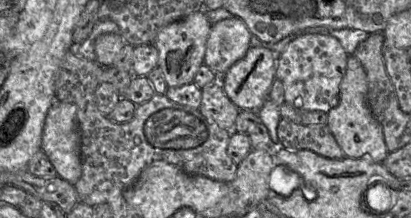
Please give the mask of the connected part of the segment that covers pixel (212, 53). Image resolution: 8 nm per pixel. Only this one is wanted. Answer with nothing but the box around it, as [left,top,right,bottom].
[204,17,251,76]

